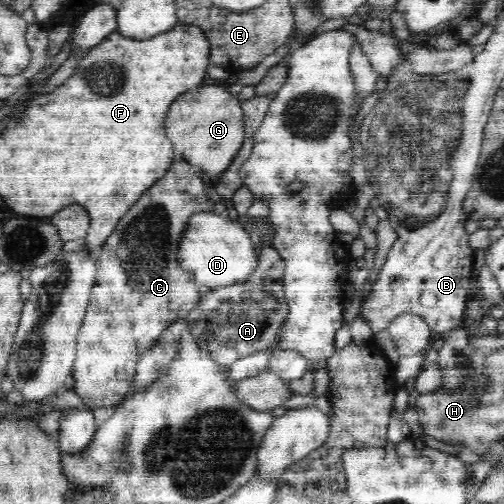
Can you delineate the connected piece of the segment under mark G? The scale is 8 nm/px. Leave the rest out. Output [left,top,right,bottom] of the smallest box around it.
[166,83,245,177]

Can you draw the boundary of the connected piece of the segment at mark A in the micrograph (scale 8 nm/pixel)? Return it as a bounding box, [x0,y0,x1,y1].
[186,240,289,369]

